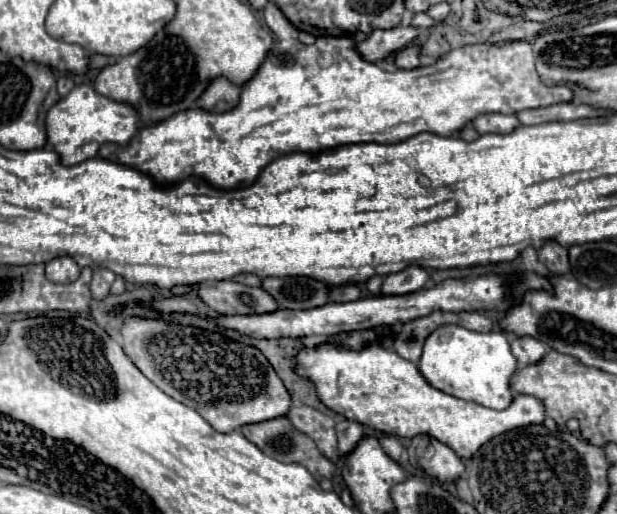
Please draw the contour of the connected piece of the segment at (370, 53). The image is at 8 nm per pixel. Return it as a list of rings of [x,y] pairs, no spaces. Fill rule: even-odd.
[[[409,25],[409,27],[393,27],[393,29],[377,29],[373,31],[357,49],[367,61],[381,61],[387,55],[407,47],[415,37],[419,29]]]

